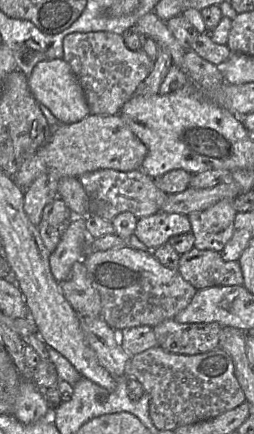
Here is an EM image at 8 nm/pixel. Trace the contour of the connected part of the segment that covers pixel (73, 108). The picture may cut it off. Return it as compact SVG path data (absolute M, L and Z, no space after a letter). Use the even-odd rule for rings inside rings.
M64 58L39 61L28 80L29 88L37 102L46 106L60 123L76 123L90 113L86 96Z

